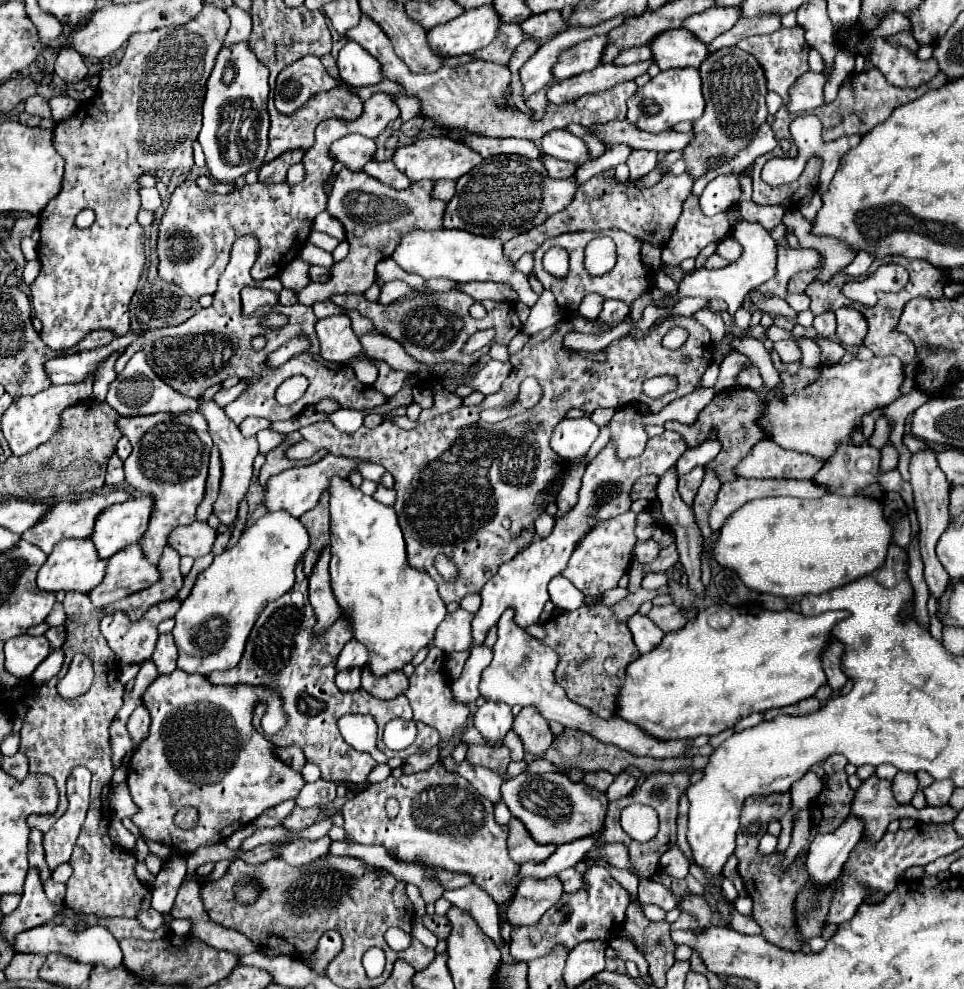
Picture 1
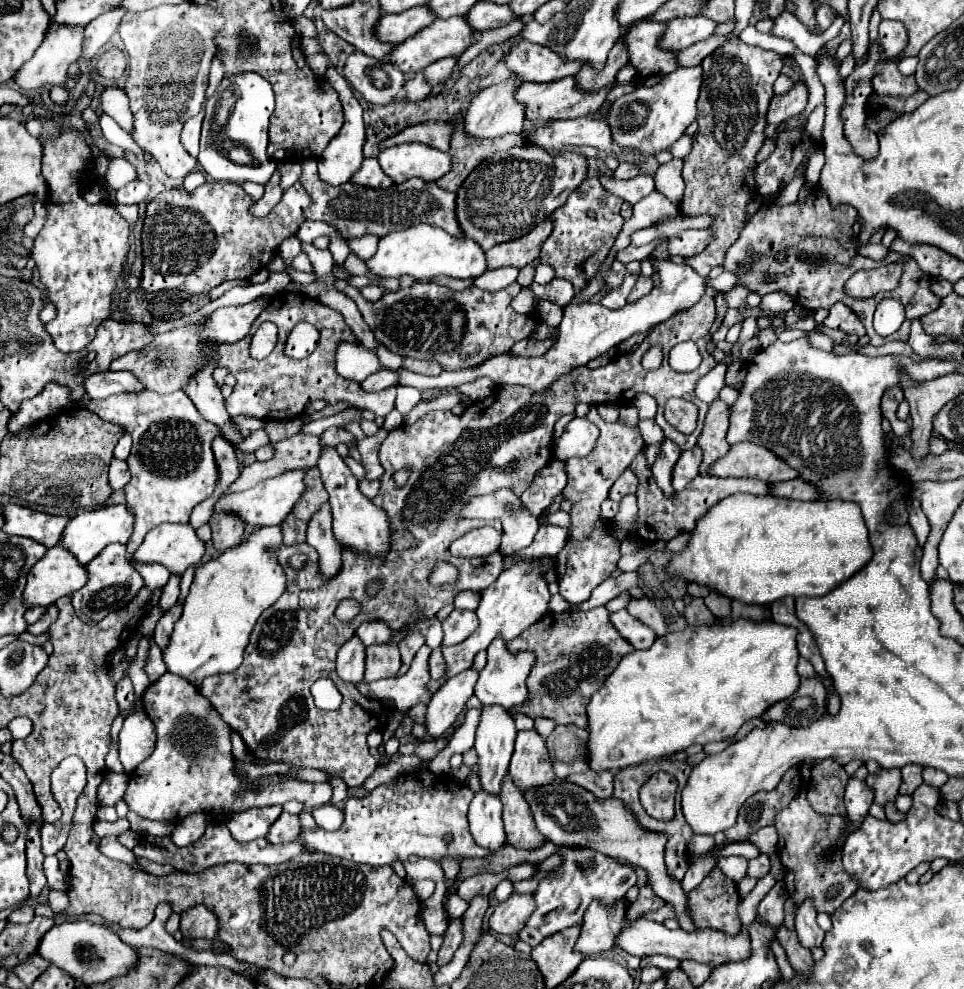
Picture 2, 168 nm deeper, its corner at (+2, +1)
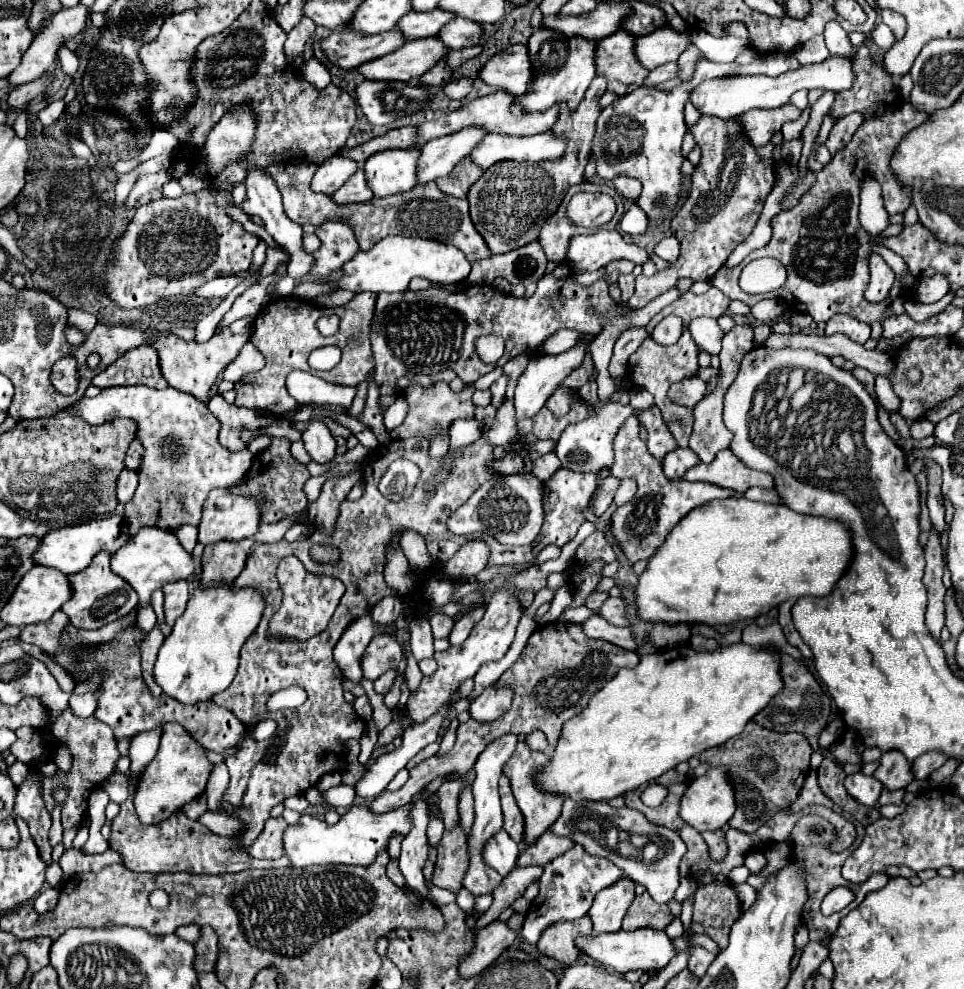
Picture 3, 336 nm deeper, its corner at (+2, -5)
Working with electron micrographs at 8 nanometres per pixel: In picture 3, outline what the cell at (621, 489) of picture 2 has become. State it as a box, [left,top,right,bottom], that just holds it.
[593,476,621,516]

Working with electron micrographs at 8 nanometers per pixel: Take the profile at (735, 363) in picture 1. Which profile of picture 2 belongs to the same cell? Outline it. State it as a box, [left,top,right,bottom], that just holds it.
[695,364,727,404]

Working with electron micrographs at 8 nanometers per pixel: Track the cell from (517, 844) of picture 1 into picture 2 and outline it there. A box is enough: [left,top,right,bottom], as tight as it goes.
[499,776,545,848]

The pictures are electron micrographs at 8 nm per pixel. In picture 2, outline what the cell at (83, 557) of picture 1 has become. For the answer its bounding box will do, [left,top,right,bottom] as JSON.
[23,544,87,608]

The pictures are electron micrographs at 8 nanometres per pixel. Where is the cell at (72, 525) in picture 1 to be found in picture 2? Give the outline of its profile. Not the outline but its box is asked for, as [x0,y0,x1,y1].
[3,504,71,548]

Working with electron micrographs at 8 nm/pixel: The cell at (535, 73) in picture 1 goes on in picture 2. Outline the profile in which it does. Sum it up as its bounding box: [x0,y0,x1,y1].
[465,76,525,138]

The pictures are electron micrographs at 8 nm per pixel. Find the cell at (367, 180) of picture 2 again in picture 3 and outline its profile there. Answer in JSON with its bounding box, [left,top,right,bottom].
[331,170,371,206]

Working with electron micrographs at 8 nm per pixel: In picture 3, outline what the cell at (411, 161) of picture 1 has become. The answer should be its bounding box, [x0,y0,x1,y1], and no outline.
[363,150,419,198]

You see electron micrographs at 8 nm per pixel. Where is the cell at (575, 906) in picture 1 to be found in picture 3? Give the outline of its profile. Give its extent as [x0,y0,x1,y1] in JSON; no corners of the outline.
[521,844,625,944]

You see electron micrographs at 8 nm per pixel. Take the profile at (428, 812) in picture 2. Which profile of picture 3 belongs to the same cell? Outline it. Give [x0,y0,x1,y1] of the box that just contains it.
[283,804,411,868]

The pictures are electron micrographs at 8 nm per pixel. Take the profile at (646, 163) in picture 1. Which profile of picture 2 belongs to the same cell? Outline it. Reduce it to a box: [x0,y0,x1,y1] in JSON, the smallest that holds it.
[613,162,639,180]

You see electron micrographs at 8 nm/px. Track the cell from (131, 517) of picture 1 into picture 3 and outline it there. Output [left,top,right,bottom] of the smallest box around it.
[35,516,129,574]

